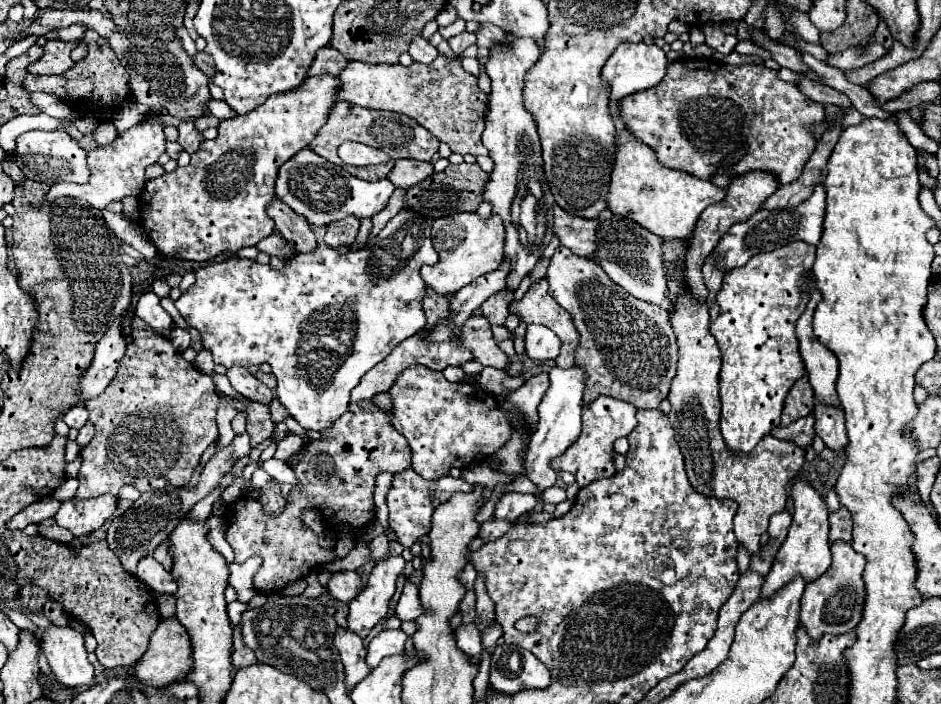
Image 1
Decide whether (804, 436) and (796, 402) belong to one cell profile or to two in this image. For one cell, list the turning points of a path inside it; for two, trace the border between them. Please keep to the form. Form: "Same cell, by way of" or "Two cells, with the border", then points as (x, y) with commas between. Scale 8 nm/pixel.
Two cells, with the border (780, 426), (789, 426), (791, 425), (791, 423), (793, 423), (793, 421), (796, 421), (801, 417), (806, 417), (807, 415), (812, 414)

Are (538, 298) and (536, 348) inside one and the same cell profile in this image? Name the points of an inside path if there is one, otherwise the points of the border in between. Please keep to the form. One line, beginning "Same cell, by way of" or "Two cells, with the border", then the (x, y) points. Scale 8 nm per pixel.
Two cells, with the border (527, 326), (532, 324), (545, 325), (545, 327), (551, 329), (559, 337), (562, 345), (559, 356), (555, 360)

